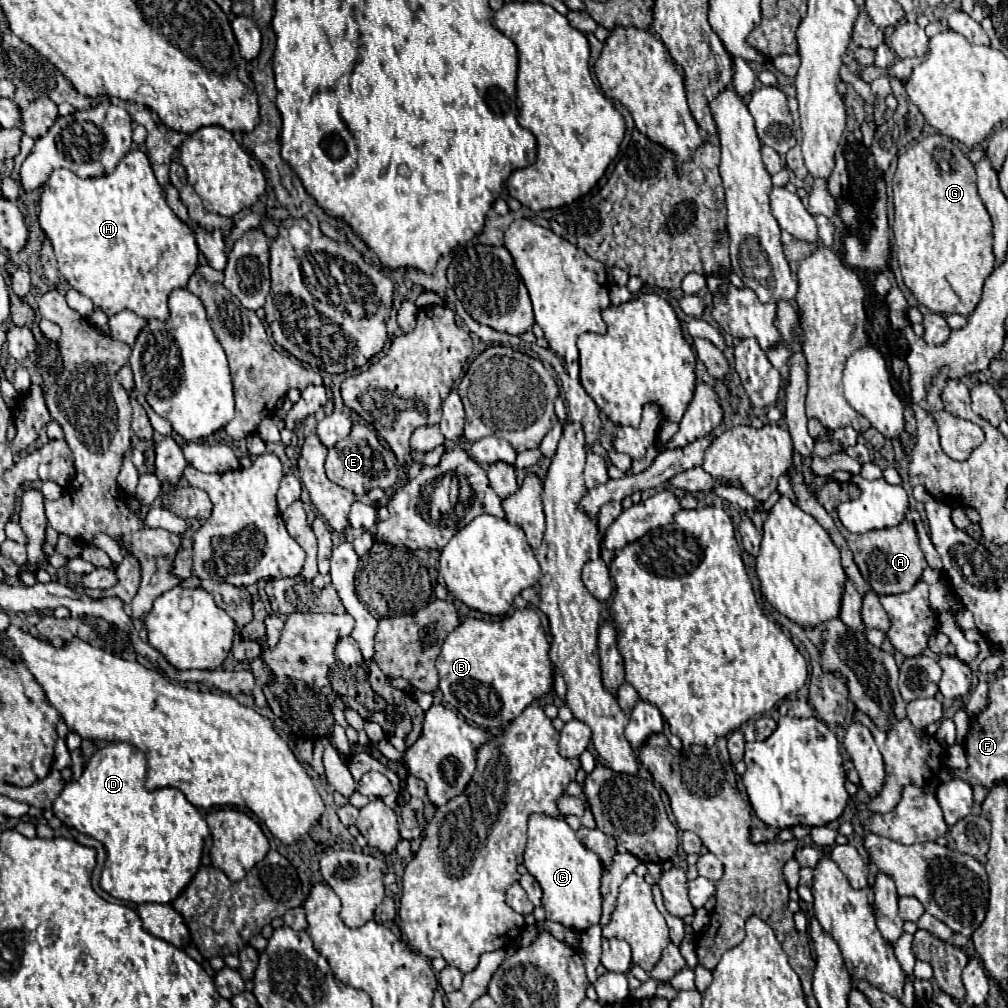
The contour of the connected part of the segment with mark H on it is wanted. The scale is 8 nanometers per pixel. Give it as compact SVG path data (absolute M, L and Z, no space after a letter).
M140 150L128 152L112 174L100 178L80 178L68 168L54 170L42 186L38 220L54 246L60 274L74 290L88 296L94 306L108 316L128 308L146 320L156 318L164 322L170 314L170 292L186 288L190 274L198 268L196 236L166 204L164 188L156 182L148 156Z

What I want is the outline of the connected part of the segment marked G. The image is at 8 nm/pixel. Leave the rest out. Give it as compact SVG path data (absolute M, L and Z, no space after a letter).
M932 134L898 154L898 168L893 177L892 198L894 224L892 230L898 242L898 262L904 284L916 300L938 314L968 316L980 302L984 280L994 270L992 254L992 220L976 190L976 170L968 156L946 136Z

